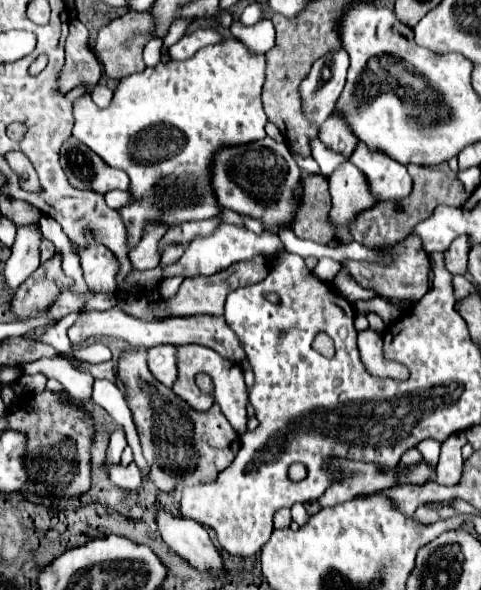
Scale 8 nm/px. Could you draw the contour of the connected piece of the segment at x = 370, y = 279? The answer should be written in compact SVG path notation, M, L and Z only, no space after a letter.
M407 236L405 240L397 242L395 246L401 246L401 254L397 258L393 258L393 262L389 262L388 266L380 266L373 262L343 262L347 264L351 276L355 278L357 284L361 284L363 288L371 288L377 292L377 296L389 300L389 298L413 298L413 302L417 302L425 292L427 292L427 282L429 282L429 274L431 274L431 262L429 262L429 254L425 254L425 250L421 250L421 240Z

